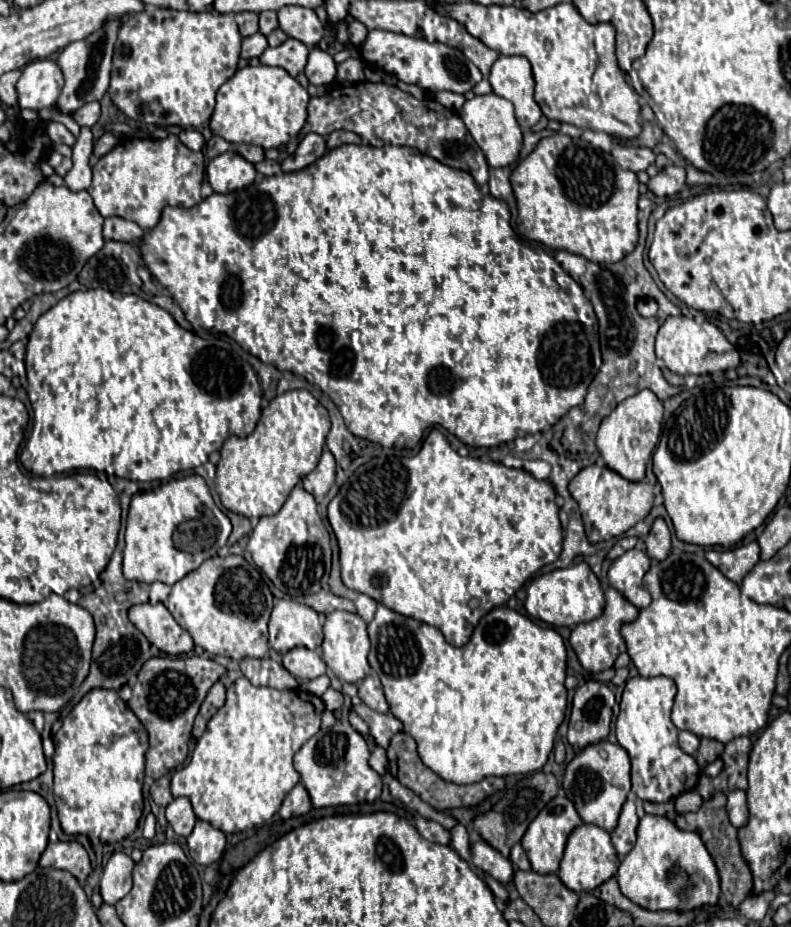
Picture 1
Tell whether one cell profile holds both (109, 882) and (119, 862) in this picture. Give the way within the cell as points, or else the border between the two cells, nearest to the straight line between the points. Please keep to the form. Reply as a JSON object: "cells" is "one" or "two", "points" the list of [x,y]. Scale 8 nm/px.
{"cells":"one","points":[[111,871]]}

